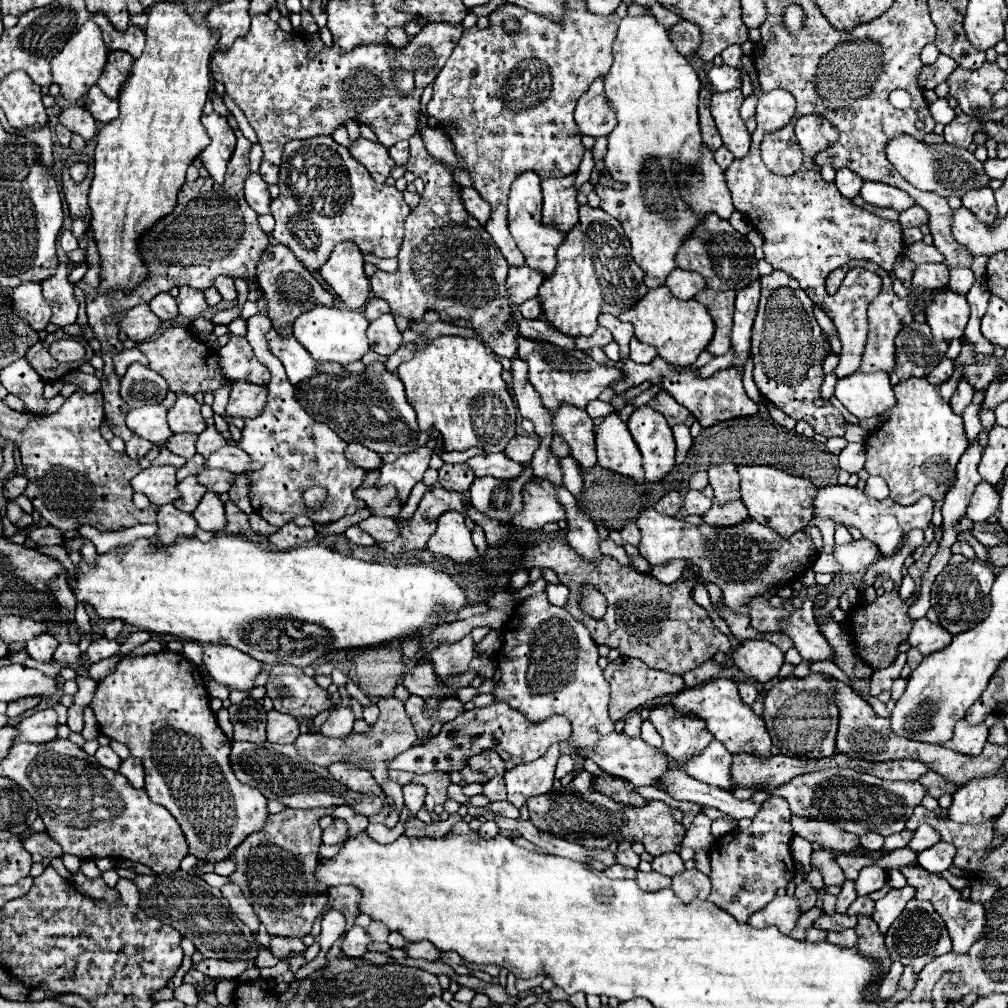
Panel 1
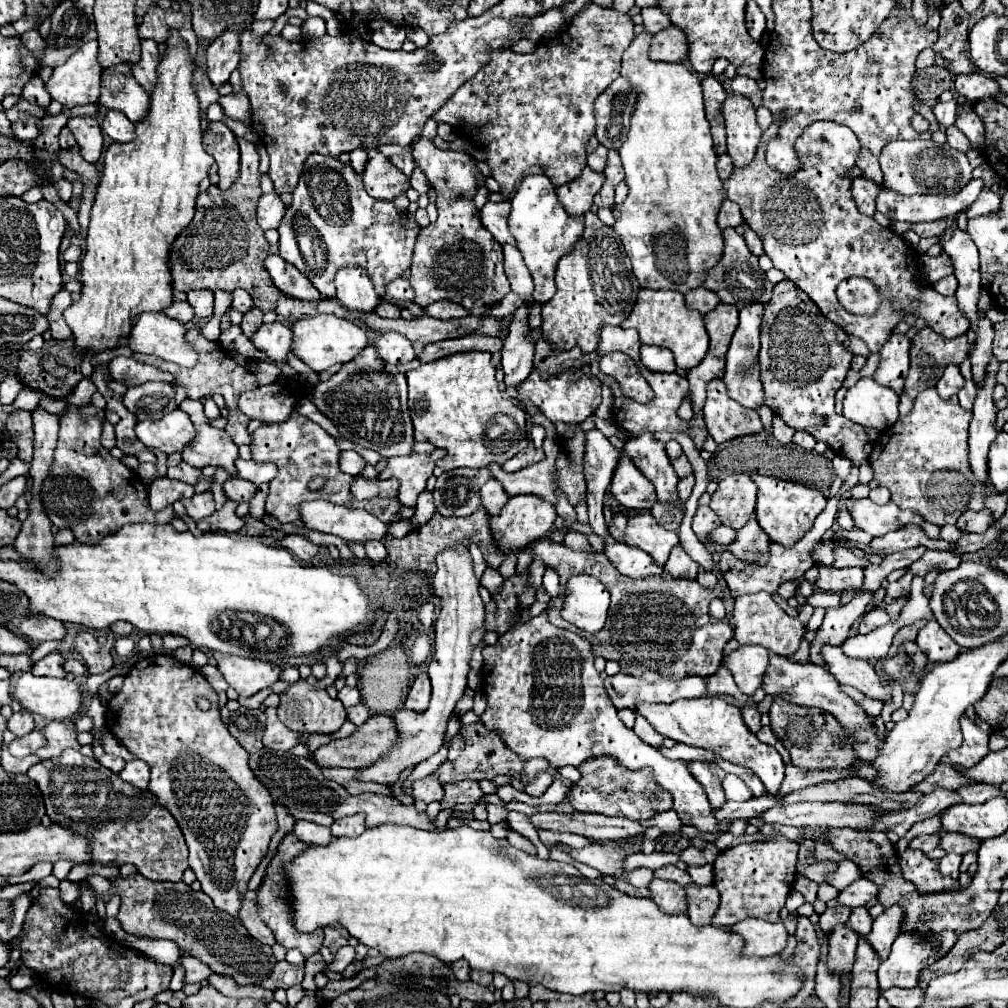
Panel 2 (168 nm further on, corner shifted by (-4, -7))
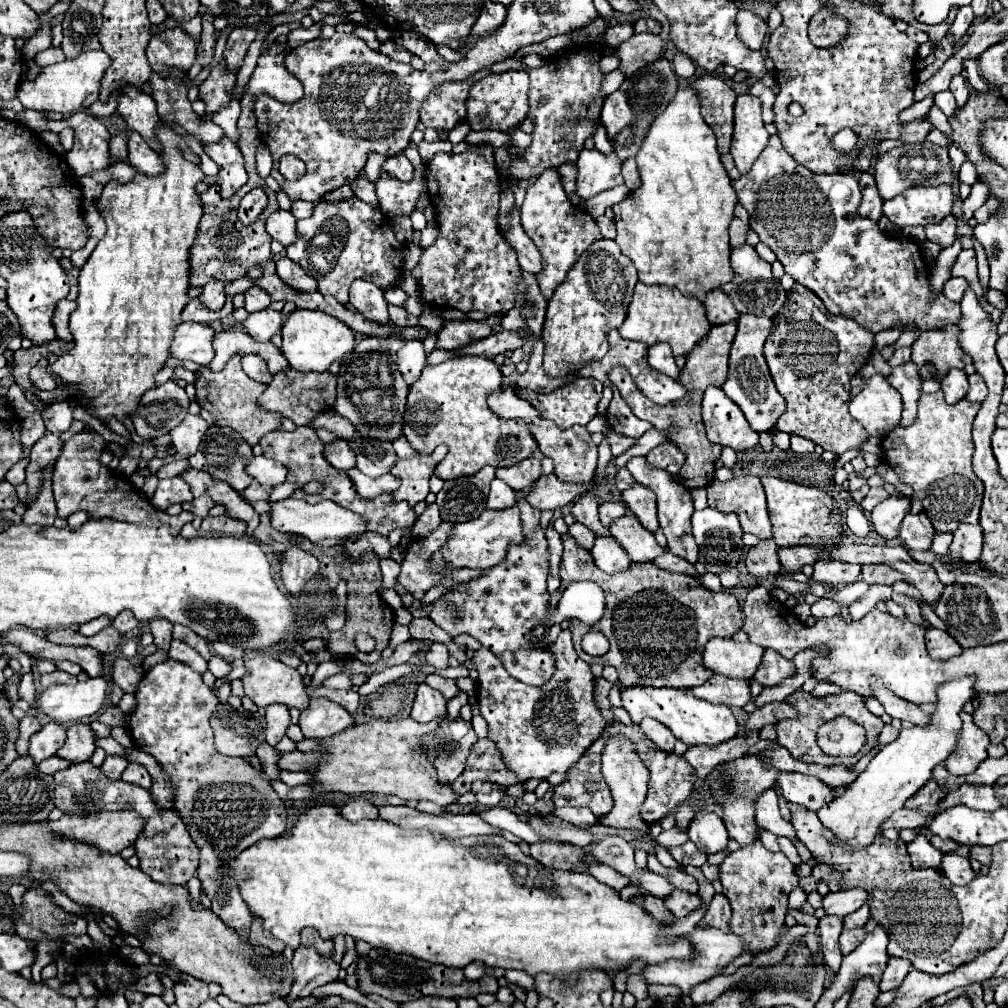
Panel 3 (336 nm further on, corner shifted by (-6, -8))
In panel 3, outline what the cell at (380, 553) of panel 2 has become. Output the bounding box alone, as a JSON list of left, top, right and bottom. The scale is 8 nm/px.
[381,558,399,588]

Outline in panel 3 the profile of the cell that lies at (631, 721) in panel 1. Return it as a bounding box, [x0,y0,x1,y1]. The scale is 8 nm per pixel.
[639,718,675,752]

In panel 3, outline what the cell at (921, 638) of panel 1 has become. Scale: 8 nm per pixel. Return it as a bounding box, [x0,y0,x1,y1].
[925,628,963,660]

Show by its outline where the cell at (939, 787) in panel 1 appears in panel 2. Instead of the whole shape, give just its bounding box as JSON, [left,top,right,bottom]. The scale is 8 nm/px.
[959,783,1001,803]

